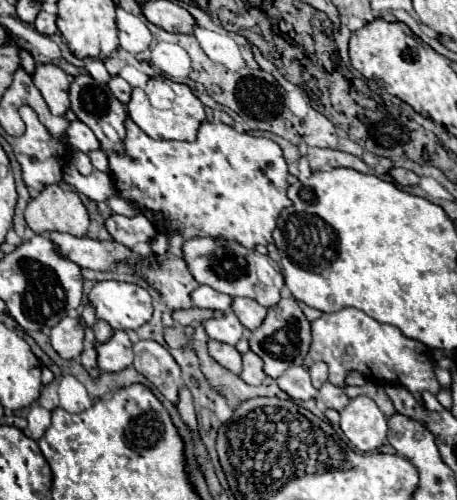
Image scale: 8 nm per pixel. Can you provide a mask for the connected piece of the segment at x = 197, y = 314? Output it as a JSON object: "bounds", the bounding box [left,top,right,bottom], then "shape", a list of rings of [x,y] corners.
{"bounds":[172,308,214,326],"shape":[[[188,308],[188,310],[174,310],[172,312],[174,322],[178,322],[182,326],[188,326],[188,324],[194,324],[194,322],[204,322],[212,316],[214,316],[214,312],[204,310],[204,308]]]}

